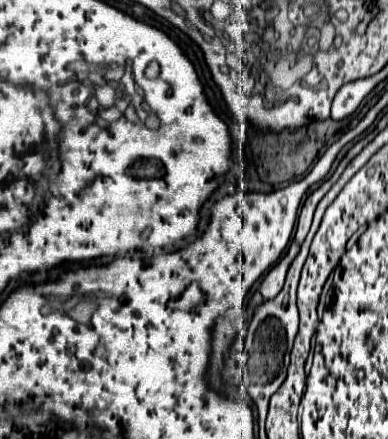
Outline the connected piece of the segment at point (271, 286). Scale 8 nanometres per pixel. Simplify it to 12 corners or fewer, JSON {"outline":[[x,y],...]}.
{"outline":[[293,238],[283,259],[263,277],[263,299],[273,299],[301,243]]}

